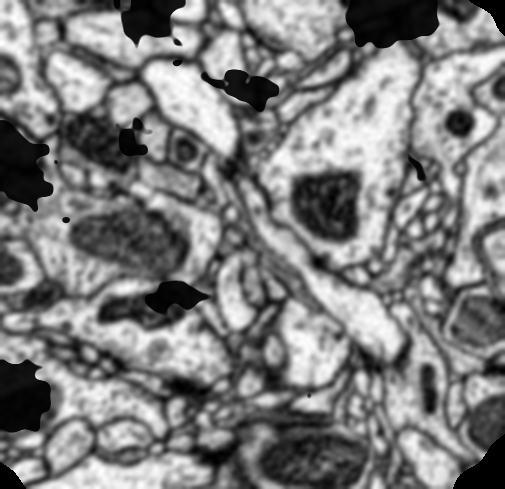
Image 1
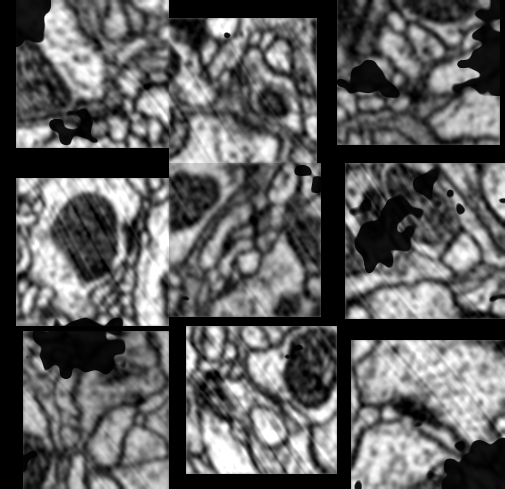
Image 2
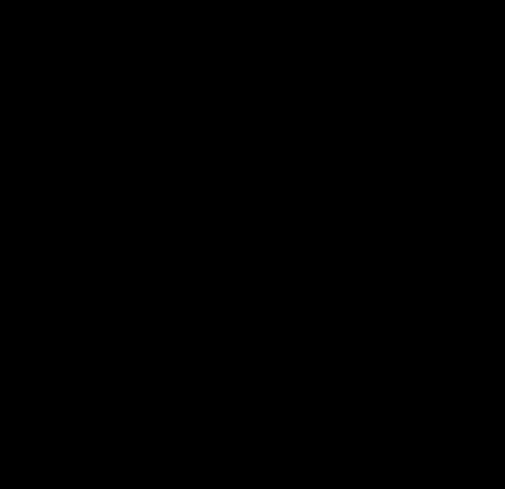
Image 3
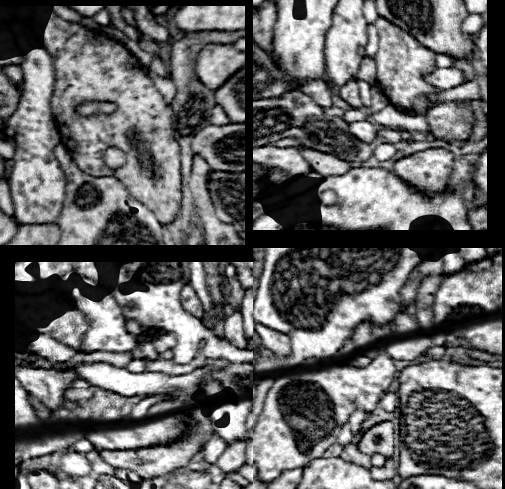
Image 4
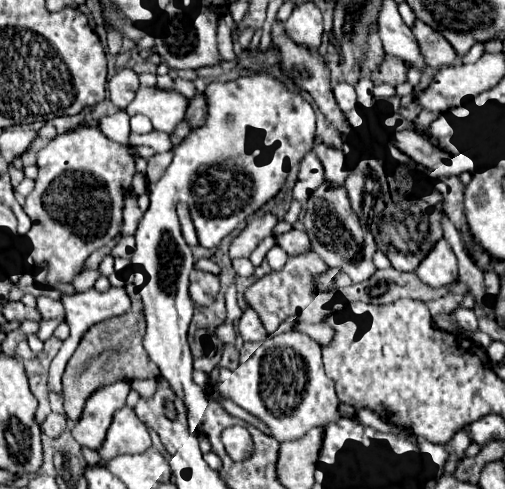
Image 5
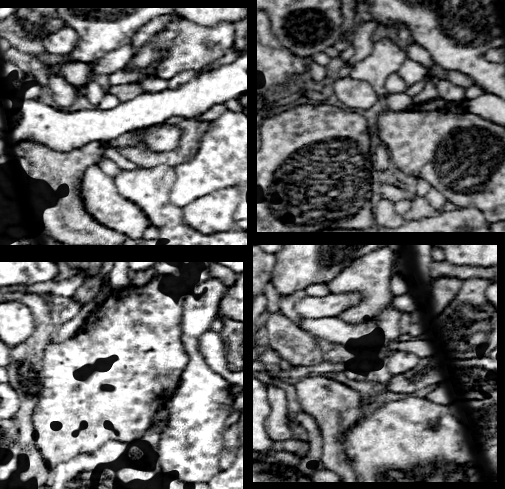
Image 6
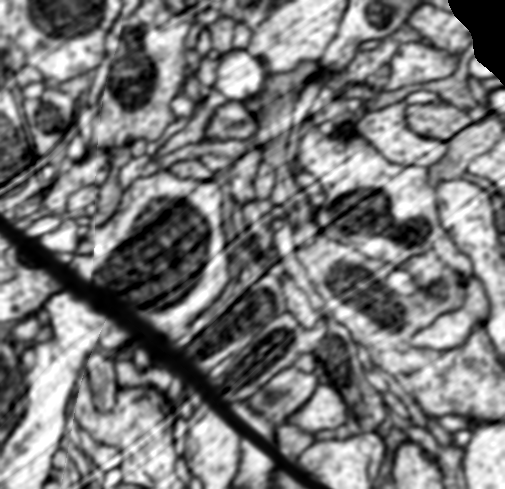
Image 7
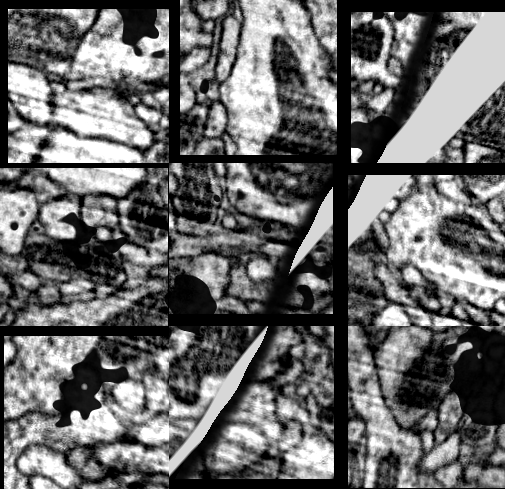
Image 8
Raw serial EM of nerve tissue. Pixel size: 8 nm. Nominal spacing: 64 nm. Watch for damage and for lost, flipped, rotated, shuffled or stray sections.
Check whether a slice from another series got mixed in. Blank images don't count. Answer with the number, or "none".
none

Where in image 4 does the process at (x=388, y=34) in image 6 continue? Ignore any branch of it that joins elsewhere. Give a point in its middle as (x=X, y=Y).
(x=366, y=335)

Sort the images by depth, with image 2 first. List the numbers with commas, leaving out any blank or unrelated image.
2, 5, 6, 4, 7, 8, 1

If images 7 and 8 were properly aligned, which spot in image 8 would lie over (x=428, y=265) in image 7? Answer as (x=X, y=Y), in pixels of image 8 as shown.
(x=158, y=404)

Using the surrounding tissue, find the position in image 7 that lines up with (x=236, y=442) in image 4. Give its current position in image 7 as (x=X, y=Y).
(x=223, y=39)

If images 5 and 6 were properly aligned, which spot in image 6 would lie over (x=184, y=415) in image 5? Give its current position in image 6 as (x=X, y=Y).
(x=143, y=126)

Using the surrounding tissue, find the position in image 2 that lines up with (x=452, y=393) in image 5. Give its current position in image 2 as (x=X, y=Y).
(x=484, y=384)

